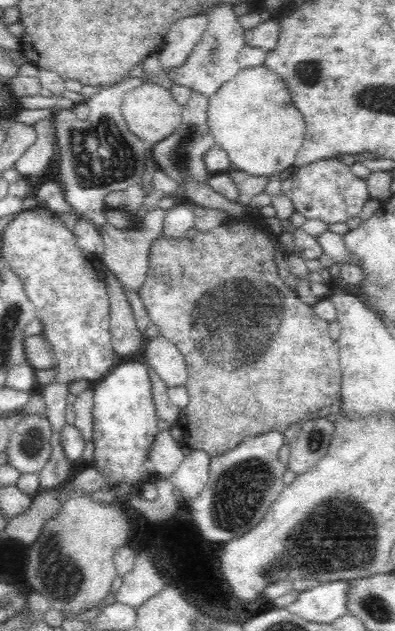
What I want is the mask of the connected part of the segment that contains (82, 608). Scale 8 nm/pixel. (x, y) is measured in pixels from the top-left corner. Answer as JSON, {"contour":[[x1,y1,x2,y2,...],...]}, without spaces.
{"contour":[[68,492,56,518,44,524,40,536,28,550,26,582,36,593,44,595,54,610,78,615,106,600,117,575,113,561,115,550,128,544,132,530,127,517,129,504,121,506,120,500,110,505,98,503,92,500,92,494]]}

